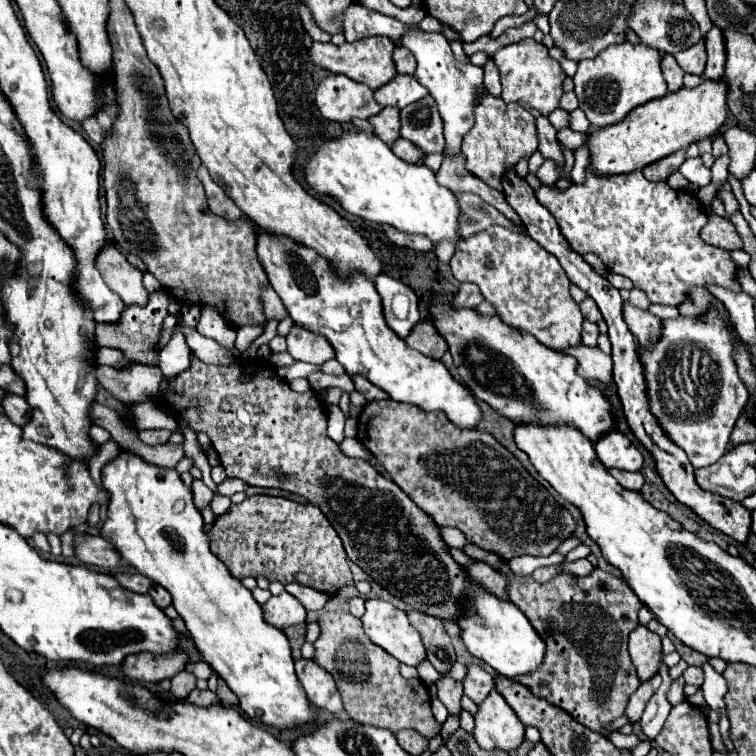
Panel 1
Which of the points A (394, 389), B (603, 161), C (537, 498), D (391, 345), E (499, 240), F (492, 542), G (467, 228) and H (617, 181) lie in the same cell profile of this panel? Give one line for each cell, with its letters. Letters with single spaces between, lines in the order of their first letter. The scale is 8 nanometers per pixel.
A D
B
C F
E
G
H

